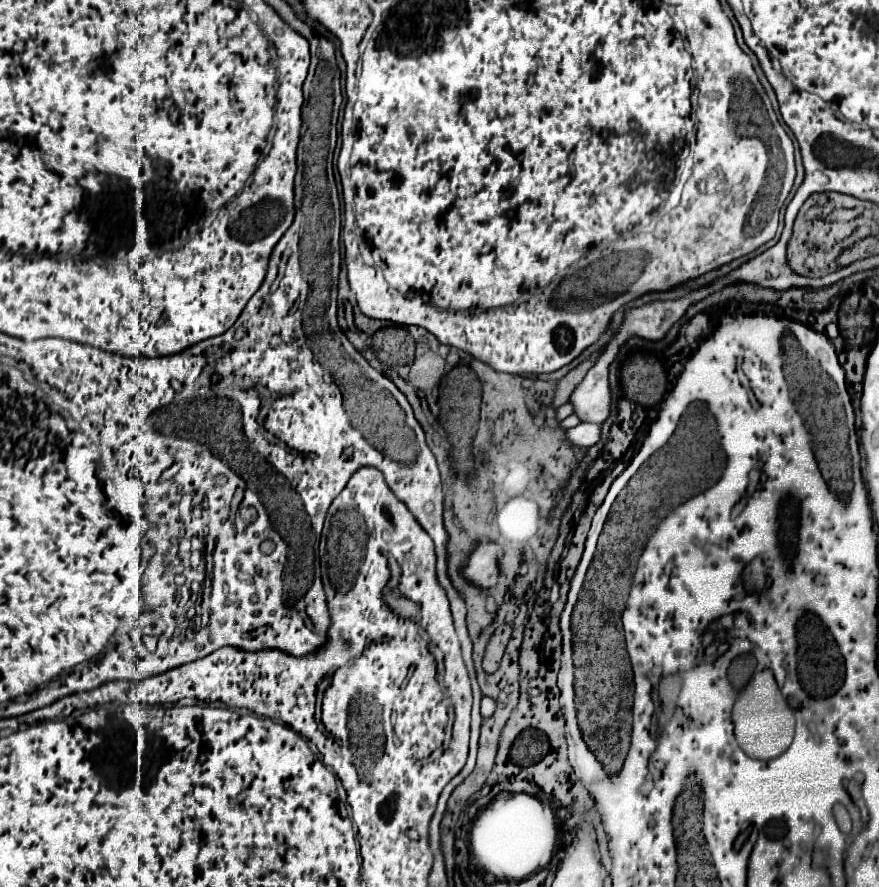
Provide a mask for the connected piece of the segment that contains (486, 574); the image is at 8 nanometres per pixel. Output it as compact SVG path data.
M494 543L478 545L470 557L470 565L466 567L464 575L482 589L492 587L498 575L498 547Z

